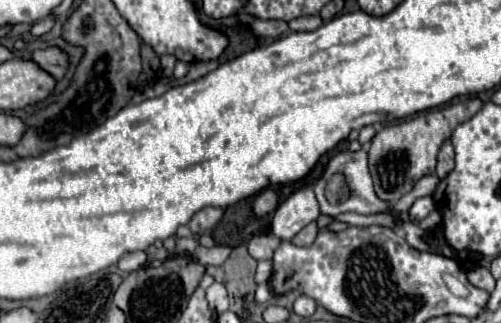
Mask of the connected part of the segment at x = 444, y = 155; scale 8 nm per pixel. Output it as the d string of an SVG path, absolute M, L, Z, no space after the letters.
M445 141L439 149L439 157L437 157L437 177L445 177L453 167L453 145L449 141Z

